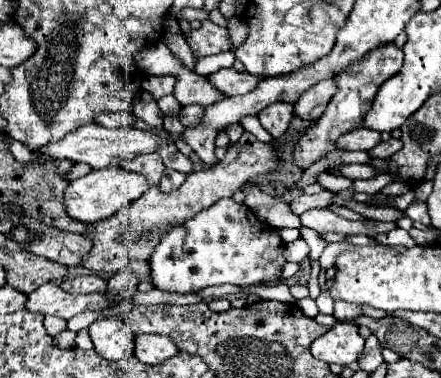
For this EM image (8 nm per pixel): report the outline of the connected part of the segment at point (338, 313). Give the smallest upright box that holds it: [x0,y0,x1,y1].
[333,303,363,321]

